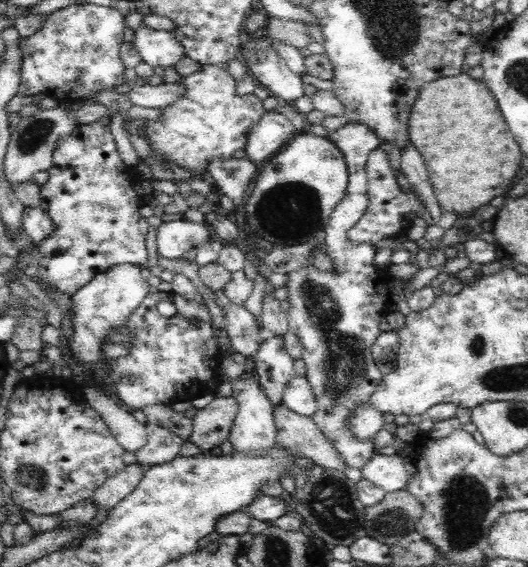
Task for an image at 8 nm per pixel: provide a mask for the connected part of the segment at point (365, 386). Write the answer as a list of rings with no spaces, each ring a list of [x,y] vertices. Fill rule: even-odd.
[[[351,121],[351,123],[345,122],[345,125],[339,131],[330,133],[330,140],[343,153],[349,172],[345,195],[333,210],[324,229],[326,232],[326,254],[331,259],[333,268],[330,272],[327,272],[327,270],[309,264],[286,273],[288,277],[286,287],[290,303],[287,315],[290,331],[299,338],[299,343],[303,346],[304,352],[301,359],[306,368],[306,379],[312,386],[316,398],[318,409],[311,418],[326,436],[326,439],[335,447],[335,450],[341,454],[343,466],[345,468],[355,467],[360,470],[366,465],[368,459],[376,453],[377,447],[373,442],[363,442],[363,440],[359,442],[353,438],[350,414],[357,404],[360,406],[369,401],[369,397],[373,395],[377,385],[383,380],[384,375],[373,360],[371,347],[379,333],[382,332],[379,329],[379,323],[390,312],[388,309],[389,301],[391,301],[398,285],[392,278],[389,269],[384,269],[374,262],[374,255],[378,250],[375,244],[352,245],[350,239],[346,237],[346,233],[363,217],[363,213],[367,209],[366,163],[371,153],[380,148],[381,139],[376,137],[375,132],[366,123],[361,121],[353,123]]]

